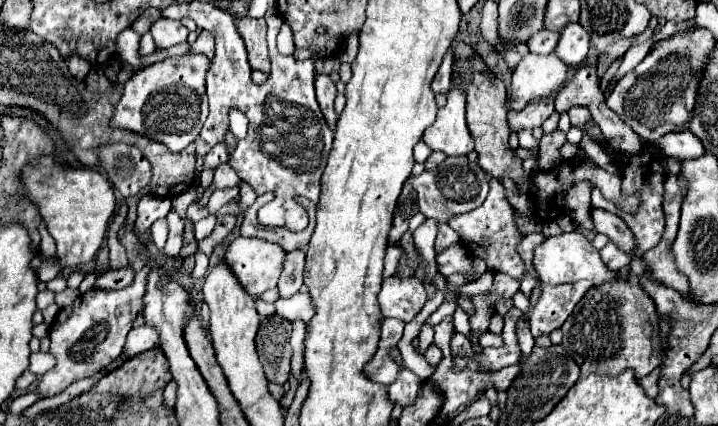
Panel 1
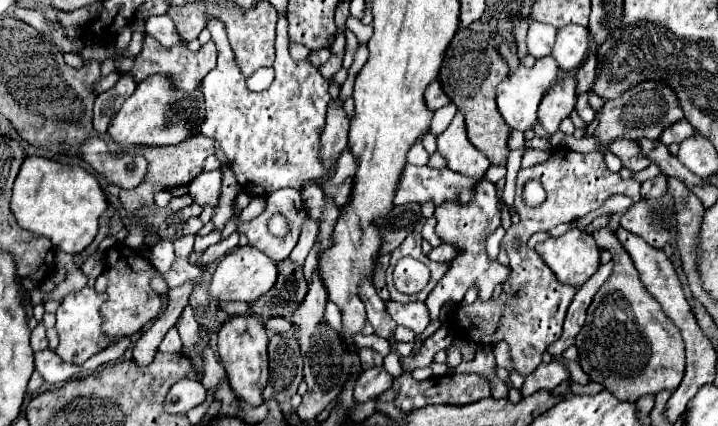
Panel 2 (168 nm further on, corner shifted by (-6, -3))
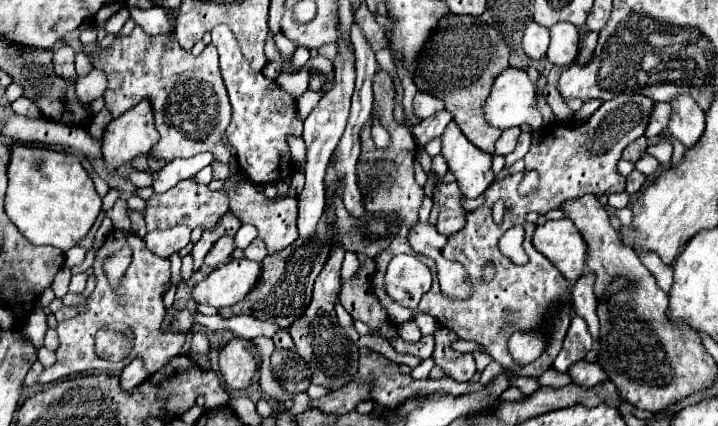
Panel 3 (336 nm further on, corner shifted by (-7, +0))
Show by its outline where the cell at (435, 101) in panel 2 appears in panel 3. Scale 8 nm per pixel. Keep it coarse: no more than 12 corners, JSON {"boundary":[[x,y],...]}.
{"boundary":[[417,92],[413,114],[419,120],[443,110],[443,102],[431,94]]}

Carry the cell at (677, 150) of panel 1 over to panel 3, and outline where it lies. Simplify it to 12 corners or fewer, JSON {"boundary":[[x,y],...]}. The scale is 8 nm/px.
{"boundary":[[655,102],[645,138],[657,136],[665,130],[671,106]]}

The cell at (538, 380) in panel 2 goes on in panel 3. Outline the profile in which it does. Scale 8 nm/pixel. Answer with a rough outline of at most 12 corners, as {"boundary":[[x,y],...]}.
{"boundary":[[577,362],[569,376],[575,384],[595,386],[607,380],[599,364]]}

